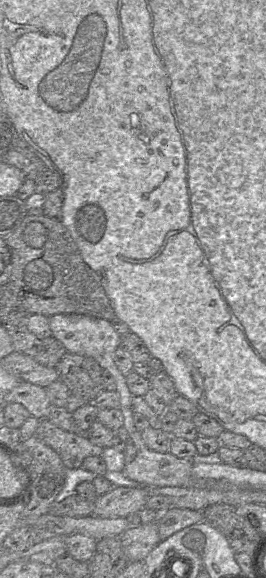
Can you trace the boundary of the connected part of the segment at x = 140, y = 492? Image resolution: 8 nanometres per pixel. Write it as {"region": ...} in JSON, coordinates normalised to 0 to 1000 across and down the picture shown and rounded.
{"region":[[[425,843],[353,865],[350,891],[383,896],[477,894],[545,877],[556,865],[549,846],[519,843]]]}

